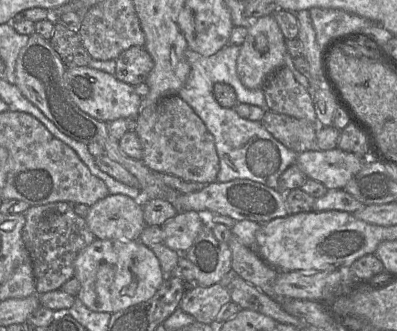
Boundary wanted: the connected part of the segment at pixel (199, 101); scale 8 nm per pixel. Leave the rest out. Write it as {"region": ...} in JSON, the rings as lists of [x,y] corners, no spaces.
{"region":[[[227,44],[217,53],[204,57],[188,48],[185,56],[190,64],[190,75],[177,95],[190,105],[214,137],[220,166],[217,182],[248,179],[272,189],[278,189],[279,177],[295,162],[298,153],[275,139],[262,126],[261,121],[244,119],[237,114],[234,108],[223,108],[213,95],[215,83],[226,83],[234,88],[238,103],[256,105],[269,111],[262,89],[249,89],[241,83],[237,75],[239,51],[240,46]]]}

